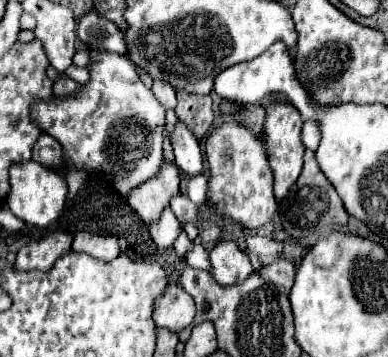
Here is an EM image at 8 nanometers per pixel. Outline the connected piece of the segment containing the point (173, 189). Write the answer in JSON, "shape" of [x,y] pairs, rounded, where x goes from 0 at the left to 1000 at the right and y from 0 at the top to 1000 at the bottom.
{"shape":[[[420,451],[410,485],[394,501],[332,535],[332,574],[358,608],[369,608],[369,619],[389,625],[410,613],[415,591],[436,574],[436,557],[461,541],[461,513],[461,473],[446,457]]]}

